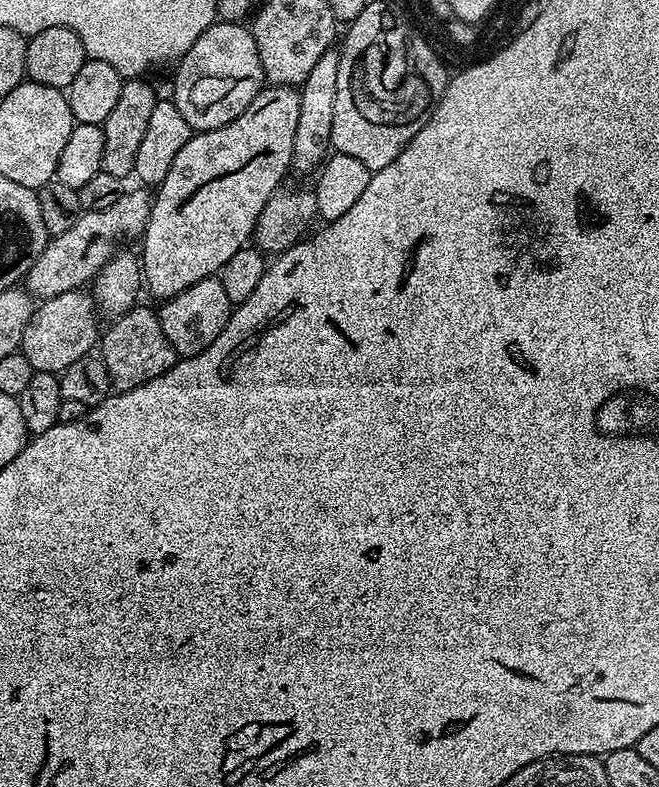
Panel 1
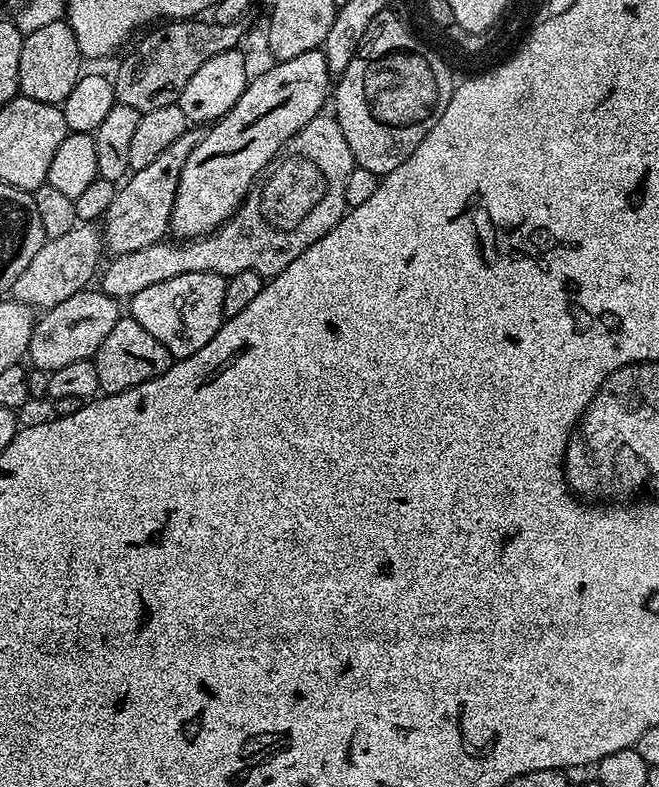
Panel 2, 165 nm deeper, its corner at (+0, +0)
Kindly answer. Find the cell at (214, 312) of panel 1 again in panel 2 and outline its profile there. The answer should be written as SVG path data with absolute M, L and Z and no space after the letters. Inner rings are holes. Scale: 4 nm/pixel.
M209 272L198 274L178 274L178 278L166 278L166 282L154 282L146 290L130 297L131 319L143 326L149 334L154 334L173 358L183 358L198 354L214 334L218 334L224 323L224 299L226 298L225 277Z

